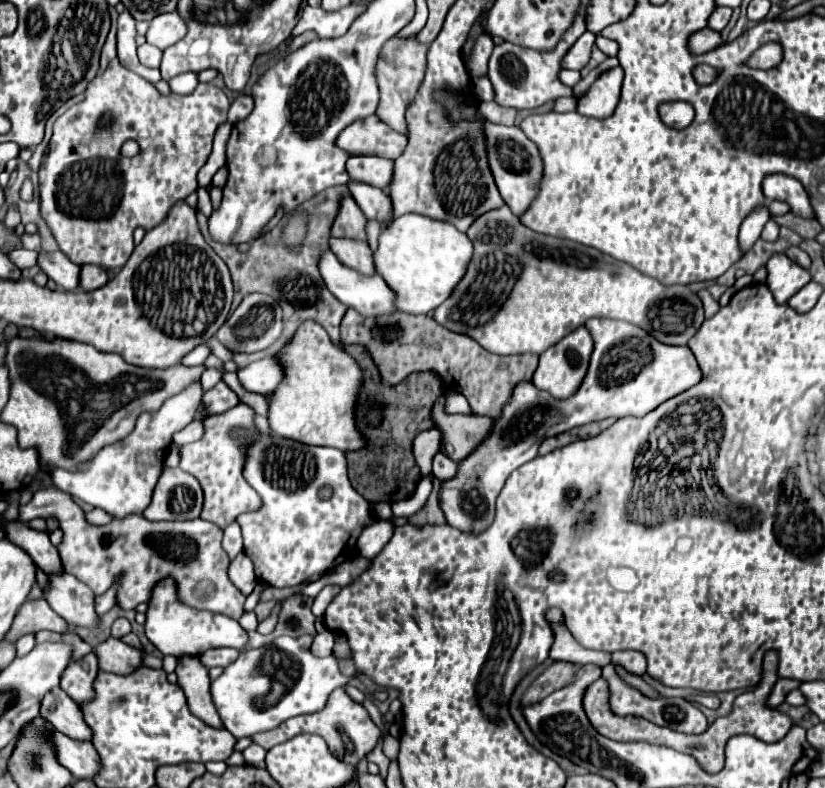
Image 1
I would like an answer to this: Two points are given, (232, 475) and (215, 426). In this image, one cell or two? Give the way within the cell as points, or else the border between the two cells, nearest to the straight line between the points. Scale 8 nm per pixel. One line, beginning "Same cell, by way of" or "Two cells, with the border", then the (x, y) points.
Same cell, by way of (236, 472)

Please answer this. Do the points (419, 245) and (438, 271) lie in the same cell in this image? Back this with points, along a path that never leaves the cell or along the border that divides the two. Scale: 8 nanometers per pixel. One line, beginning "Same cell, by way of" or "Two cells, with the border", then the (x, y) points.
Same cell, by way of (428, 259)

